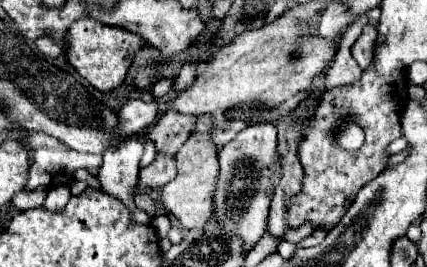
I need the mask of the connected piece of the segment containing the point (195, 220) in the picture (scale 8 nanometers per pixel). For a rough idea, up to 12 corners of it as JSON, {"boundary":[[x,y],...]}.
{"boundary":[[198,116],[162,208],[182,230],[212,216],[218,146]]}

